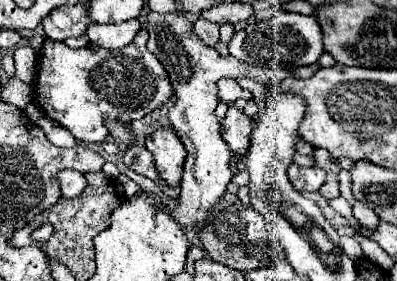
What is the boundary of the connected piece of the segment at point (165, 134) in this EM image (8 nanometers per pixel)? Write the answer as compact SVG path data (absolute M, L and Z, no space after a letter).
M159 128L147 140L145 148L153 154L153 164L157 168L159 180L167 186L181 184L181 172L185 164L185 148L173 128Z

